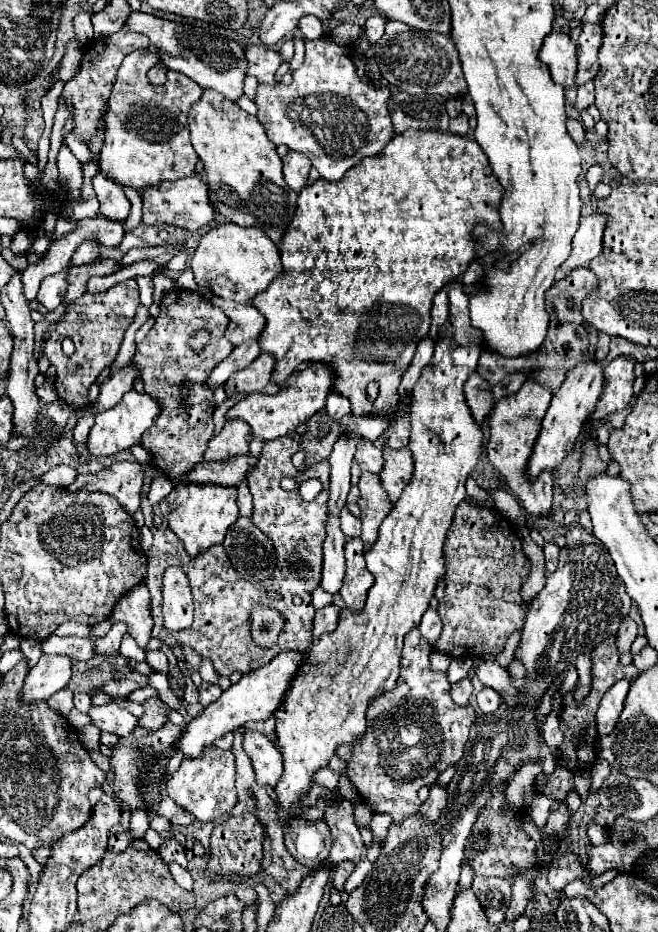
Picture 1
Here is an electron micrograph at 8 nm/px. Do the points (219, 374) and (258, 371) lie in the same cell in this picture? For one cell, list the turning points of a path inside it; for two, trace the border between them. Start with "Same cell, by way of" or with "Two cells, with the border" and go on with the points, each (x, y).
Two cells, with the border (224, 386), (234, 373), (245, 369), (250, 363), (253, 363), (254, 359), (257, 359), (261, 352)

